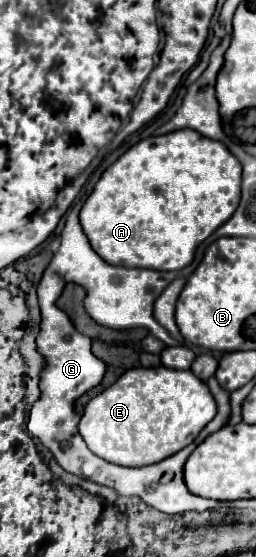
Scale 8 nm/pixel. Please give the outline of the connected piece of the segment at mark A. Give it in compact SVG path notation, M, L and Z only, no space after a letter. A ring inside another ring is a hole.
M176 130L164 136L152 136L128 152L124 152L112 166L104 170L80 210L80 224L92 248L114 266L152 268L152 270L180 270L194 260L196 248L218 226L222 226L240 204L240 160L216 140L200 136L194 130Z

